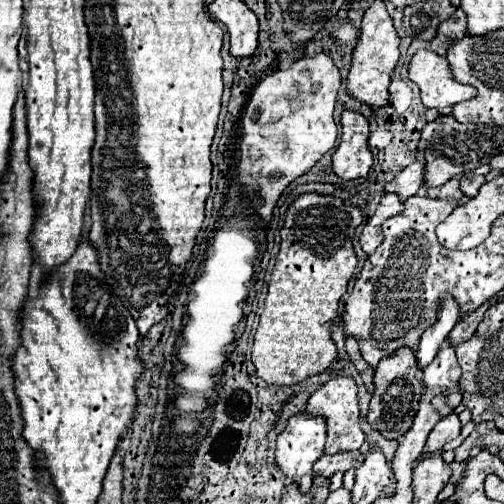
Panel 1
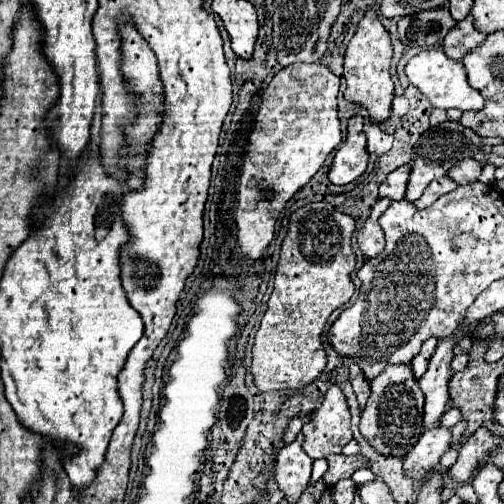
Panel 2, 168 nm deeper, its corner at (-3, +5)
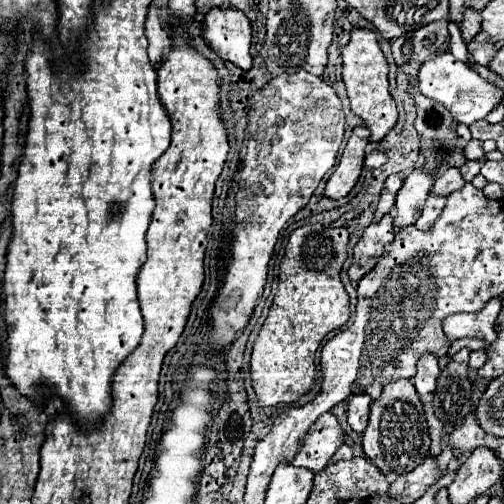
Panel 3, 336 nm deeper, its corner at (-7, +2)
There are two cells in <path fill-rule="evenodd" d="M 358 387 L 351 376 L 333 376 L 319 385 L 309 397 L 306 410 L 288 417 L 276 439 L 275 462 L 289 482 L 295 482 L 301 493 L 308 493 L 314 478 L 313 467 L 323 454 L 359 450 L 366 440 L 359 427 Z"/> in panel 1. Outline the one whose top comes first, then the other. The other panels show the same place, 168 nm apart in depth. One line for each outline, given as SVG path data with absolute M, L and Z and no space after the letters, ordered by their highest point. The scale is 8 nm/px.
M333 376L326 383L319 385L309 397L306 410L310 414L323 416L327 422L327 439L325 454L359 450L366 440L365 433L359 427L360 409L358 387L351 376Z
M307 410L288 417L286 426L276 439L275 462L281 468L282 474L288 477L289 482L295 482L301 493L308 493L314 478L313 467L325 454L327 439L327 422L321 415L310 414Z

